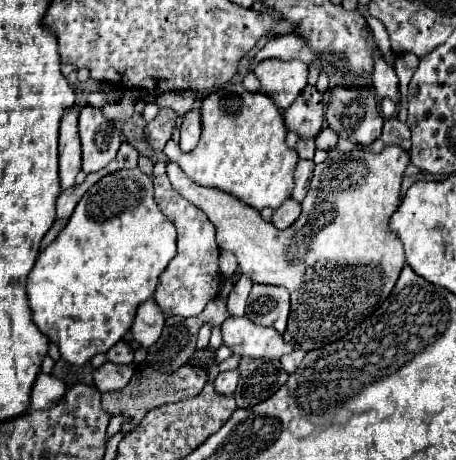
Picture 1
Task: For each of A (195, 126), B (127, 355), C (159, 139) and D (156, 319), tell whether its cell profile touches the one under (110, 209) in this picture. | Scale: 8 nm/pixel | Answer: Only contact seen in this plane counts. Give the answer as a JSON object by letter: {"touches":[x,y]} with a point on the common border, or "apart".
{"A":"apart","B":{"touches":[113,345]},"C":"apart","D":{"touches":[136,311]}}

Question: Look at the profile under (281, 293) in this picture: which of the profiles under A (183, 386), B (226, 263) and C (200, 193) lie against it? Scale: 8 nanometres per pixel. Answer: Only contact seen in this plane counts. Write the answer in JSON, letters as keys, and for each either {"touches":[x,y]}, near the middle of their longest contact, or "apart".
{"A":"apart","B":"apart","C":{"touches":[289,297]}}

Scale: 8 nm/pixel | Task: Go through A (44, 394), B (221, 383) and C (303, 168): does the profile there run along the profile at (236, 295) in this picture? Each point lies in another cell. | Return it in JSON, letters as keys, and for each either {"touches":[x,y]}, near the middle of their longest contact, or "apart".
{"A":"apart","B":"apart","C":"apart"}

